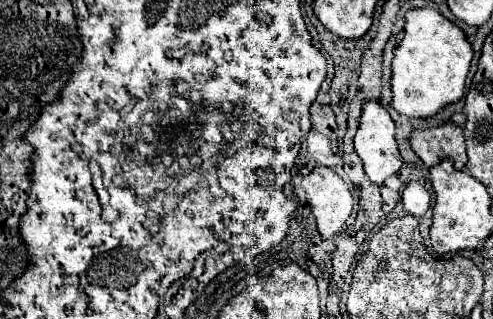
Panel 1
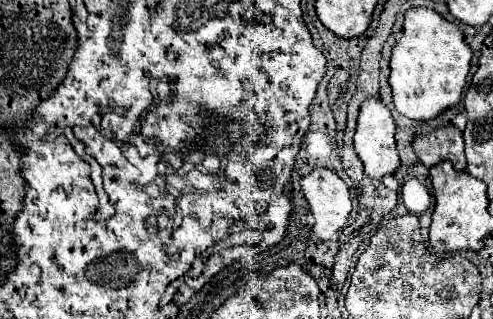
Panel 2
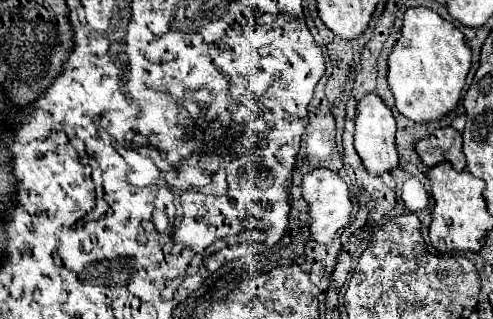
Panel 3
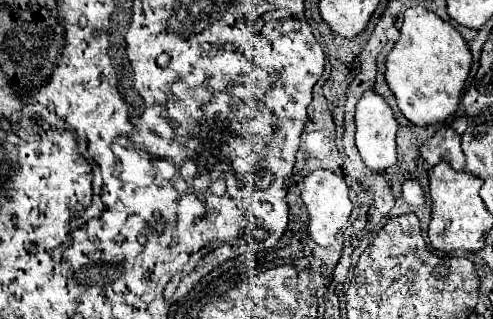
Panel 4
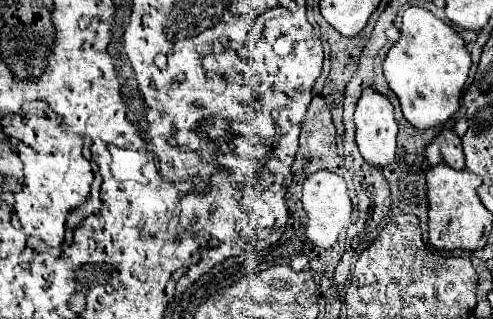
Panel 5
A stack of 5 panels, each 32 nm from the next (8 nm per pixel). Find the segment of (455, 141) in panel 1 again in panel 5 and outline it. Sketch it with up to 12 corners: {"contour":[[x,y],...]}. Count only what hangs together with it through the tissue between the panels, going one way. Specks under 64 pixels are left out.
{"contour":[[442,130],[426,146],[432,166],[464,170],[460,136]]}

